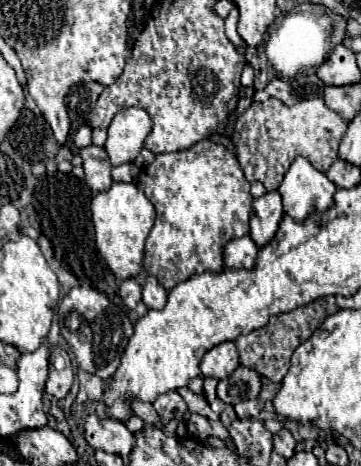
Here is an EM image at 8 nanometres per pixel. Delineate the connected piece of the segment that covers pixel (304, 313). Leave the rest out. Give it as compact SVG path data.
M330 295L330 297L316 299L316 301L308 303L308 305L302 305L298 309L290 311L290 313L270 317L266 327L260 327L260 329L256 329L256 331L252 331L248 335L240 335L234 341L236 349L240 353L240 365L254 369L258 375L266 377L272 383L282 383L282 379L284 379L284 375L286 375L286 371L290 367L290 357L296 351L296 347L300 343L304 343L320 327L320 323L324 323L324 319L334 315L336 311L338 311L336 299Z

